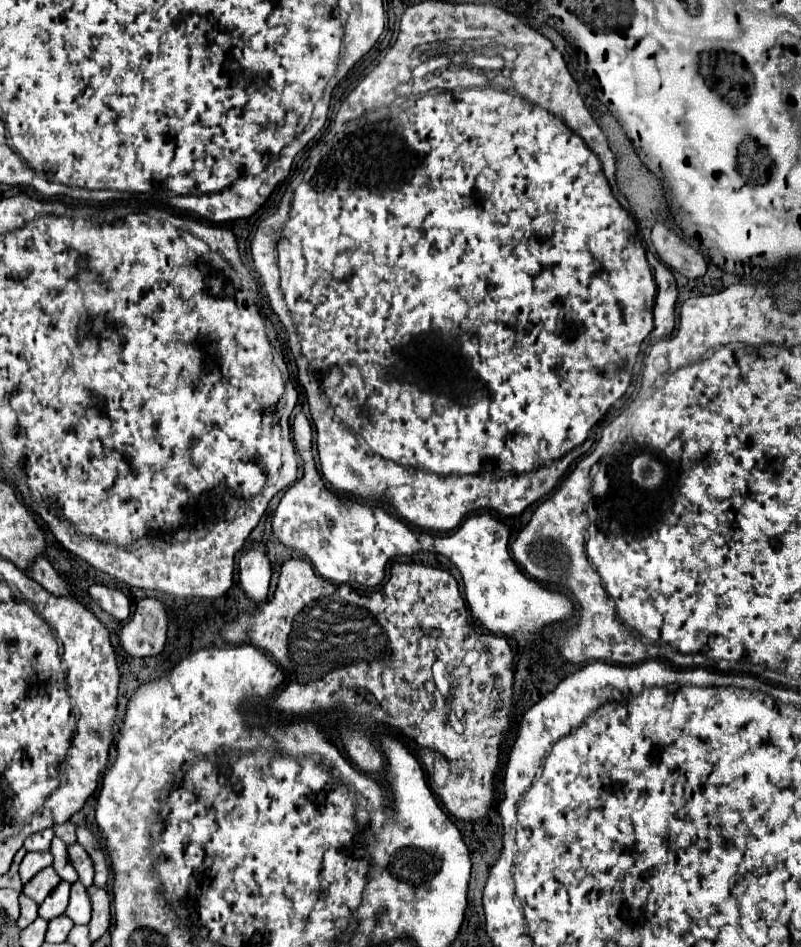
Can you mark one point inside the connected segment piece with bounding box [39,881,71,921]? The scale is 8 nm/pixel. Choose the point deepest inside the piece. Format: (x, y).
(56, 903)

